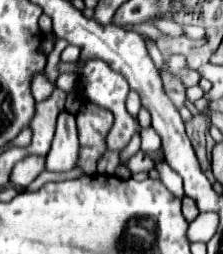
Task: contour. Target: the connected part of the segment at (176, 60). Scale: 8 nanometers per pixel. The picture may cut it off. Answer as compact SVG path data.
M170 55L170 59L168 59L168 69L170 69L170 73L174 75L174 77L178 77L180 81L182 81L182 85L188 89L188 87L192 87L192 85L198 85L199 81L198 75L194 73L194 69L190 69L188 65L186 65L186 59L182 57L182 55Z

